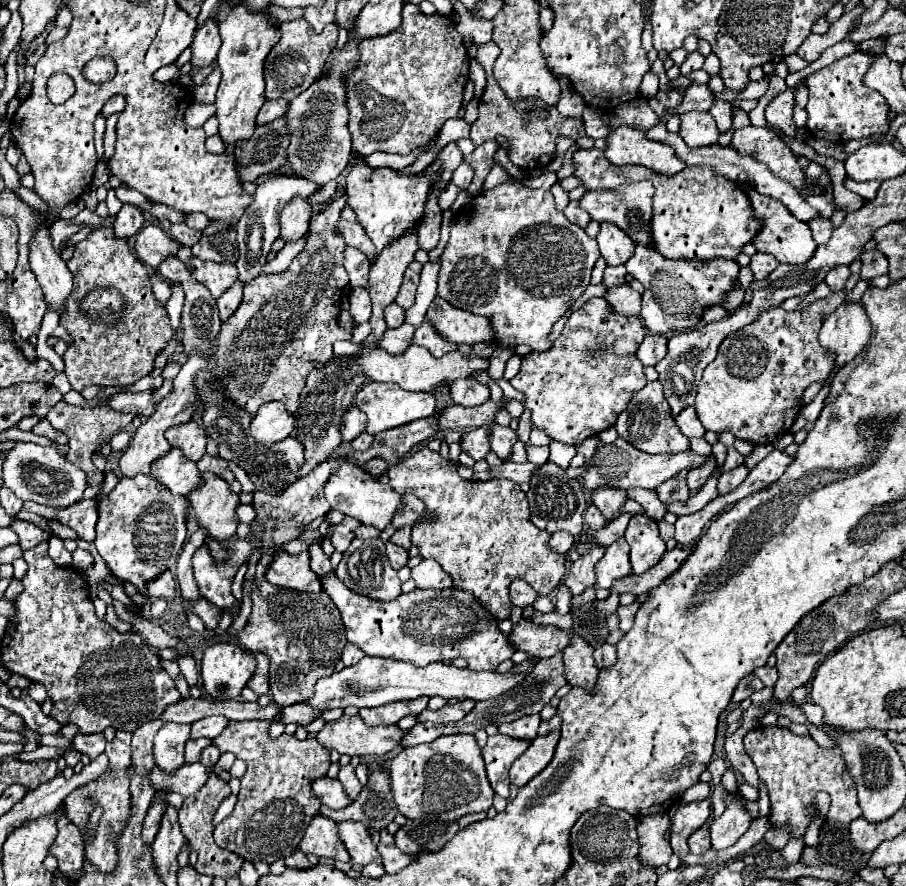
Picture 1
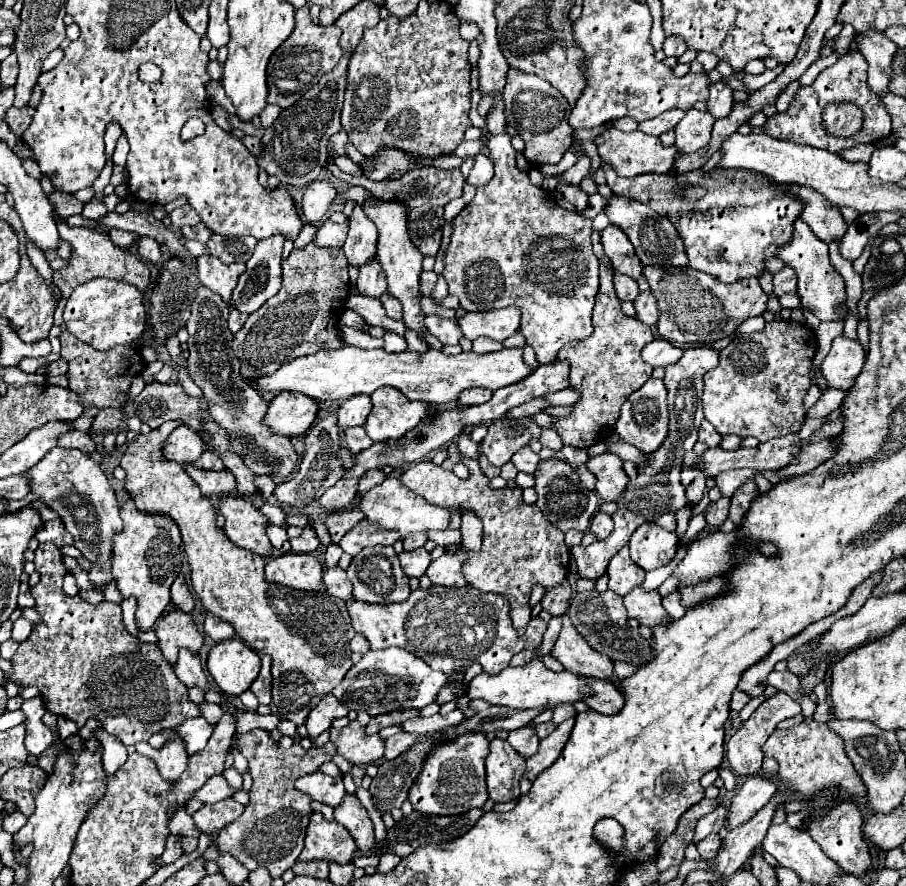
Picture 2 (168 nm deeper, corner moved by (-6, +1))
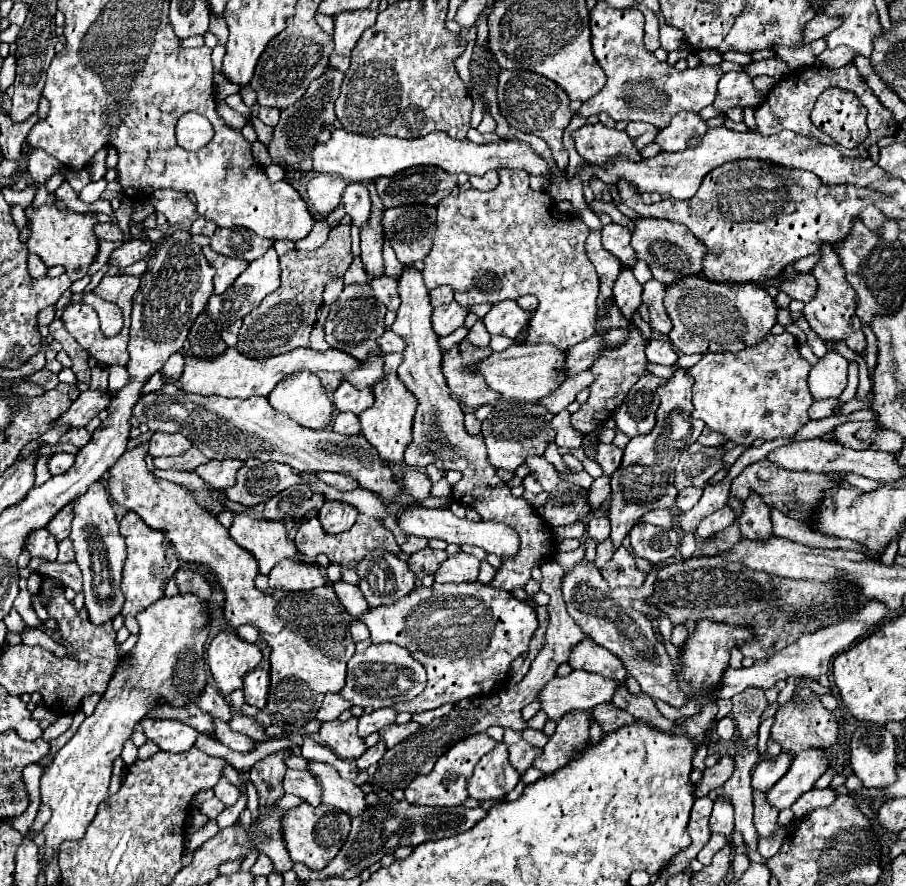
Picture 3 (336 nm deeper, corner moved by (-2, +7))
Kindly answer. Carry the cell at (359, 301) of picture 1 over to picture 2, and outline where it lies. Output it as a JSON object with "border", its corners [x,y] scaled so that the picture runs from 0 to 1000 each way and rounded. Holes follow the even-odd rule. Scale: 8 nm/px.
{"border":[[[415,295],[397,301],[397,310],[393,315],[393,326],[402,335],[419,335],[426,328],[426,315]]]}

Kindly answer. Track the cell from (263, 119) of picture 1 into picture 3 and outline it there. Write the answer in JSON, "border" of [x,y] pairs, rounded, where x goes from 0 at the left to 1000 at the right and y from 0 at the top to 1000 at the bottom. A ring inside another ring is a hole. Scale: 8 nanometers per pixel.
{"border":[[[287,121],[287,128],[285,128],[285,134],[294,141],[307,141],[307,134],[309,134],[309,123],[298,123],[298,121]]]}

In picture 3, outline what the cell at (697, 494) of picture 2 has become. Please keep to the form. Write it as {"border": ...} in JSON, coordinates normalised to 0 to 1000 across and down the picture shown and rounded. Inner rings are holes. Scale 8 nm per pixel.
{"border":[[[759,550],[759,552],[755,552],[755,554],[748,556],[748,561],[746,561],[746,572],[748,572],[751,577],[759,577],[759,574],[764,574],[764,572],[770,568],[773,561],[775,561],[775,552],[770,552],[770,550]]]}

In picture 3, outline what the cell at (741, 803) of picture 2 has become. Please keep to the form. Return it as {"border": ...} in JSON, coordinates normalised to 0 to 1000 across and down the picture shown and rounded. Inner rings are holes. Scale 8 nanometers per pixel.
{"border":[[[861,850],[859,854],[850,854],[850,857],[841,857],[834,868],[830,870],[830,886],[837,893],[848,893],[850,888],[854,888],[857,881],[861,881],[868,870],[872,868],[872,859],[876,854],[872,854],[870,850]]]}

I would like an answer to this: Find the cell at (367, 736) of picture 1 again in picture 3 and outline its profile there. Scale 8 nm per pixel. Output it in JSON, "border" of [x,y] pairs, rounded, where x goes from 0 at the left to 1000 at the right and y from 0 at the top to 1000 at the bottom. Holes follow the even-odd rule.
{"border":[[[389,809],[386,814],[375,814],[375,812],[362,814],[353,821],[351,832],[375,857],[395,857],[404,848],[404,841],[395,832],[393,818],[395,818],[393,809]]]}

